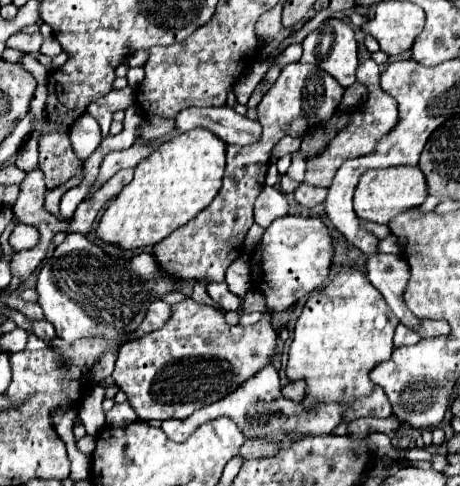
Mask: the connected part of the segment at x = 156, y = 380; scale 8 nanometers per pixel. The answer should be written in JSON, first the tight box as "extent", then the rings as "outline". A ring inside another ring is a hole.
{"extent":[112,298,278,421],"outline":[[[192,298],[172,305],[172,309],[174,317],[162,329],[140,339],[132,339],[120,347],[116,367],[112,373],[118,387],[128,395],[128,403],[134,407],[134,411],[142,421],[188,417],[192,411],[222,399],[226,393],[230,393],[234,387],[246,381],[246,377],[252,377],[258,369],[262,369],[262,365],[270,361],[270,357],[276,353],[278,335],[270,325],[270,315],[264,315],[258,323],[250,327],[240,327],[240,325],[228,325],[218,309],[200,305]]]}

